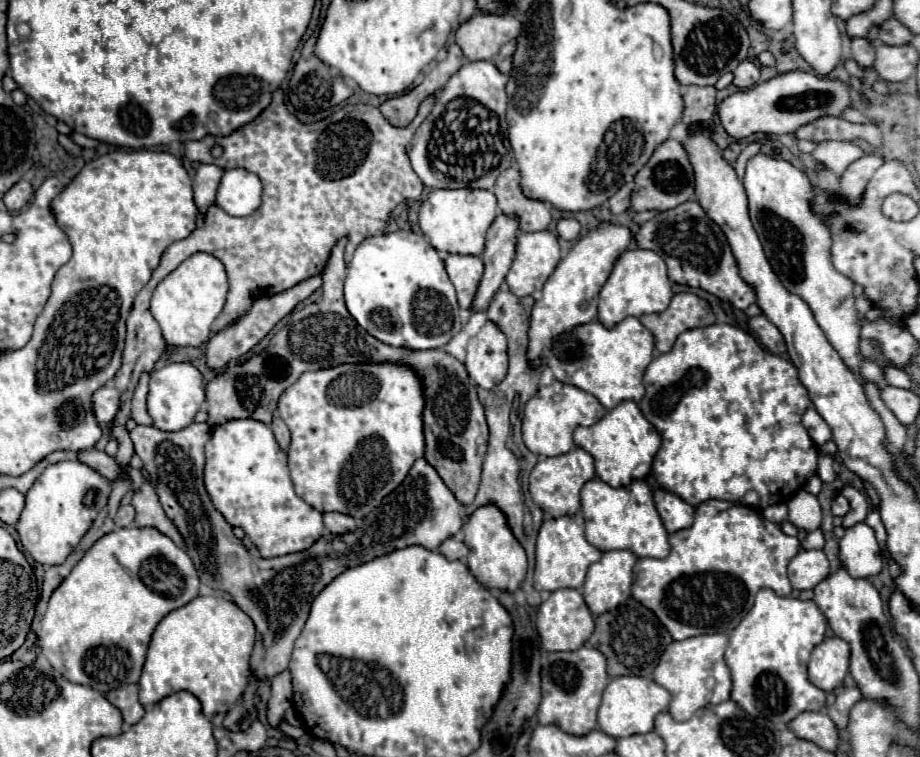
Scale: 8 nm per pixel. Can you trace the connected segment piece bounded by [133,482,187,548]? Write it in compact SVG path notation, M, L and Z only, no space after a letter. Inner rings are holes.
M143 482L143 486L139 490L135 490L133 494L133 506L137 510L137 518L135 518L135 526L153 526L159 532L163 532L165 536L169 536L177 546L187 548L185 546L185 538L181 536L181 532L177 530L177 526L165 516L159 496L153 490L151 484Z

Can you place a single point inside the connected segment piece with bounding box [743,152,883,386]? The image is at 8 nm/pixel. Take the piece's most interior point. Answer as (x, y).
(797, 241)

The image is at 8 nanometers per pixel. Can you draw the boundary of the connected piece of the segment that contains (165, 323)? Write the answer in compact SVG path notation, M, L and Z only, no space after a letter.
M197 252L195 256L187 258L183 264L179 264L175 272L171 272L165 280L161 280L151 298L151 312L161 326L161 334L167 346L197 348L205 344L211 336L213 320L225 306L227 286L229 284L223 264L207 252Z

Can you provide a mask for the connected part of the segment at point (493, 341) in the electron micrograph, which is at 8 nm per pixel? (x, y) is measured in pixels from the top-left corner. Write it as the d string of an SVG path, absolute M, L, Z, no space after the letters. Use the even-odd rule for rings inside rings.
M485 322L479 334L469 340L465 368L469 378L485 390L491 390L503 380L507 374L507 338L495 324Z

